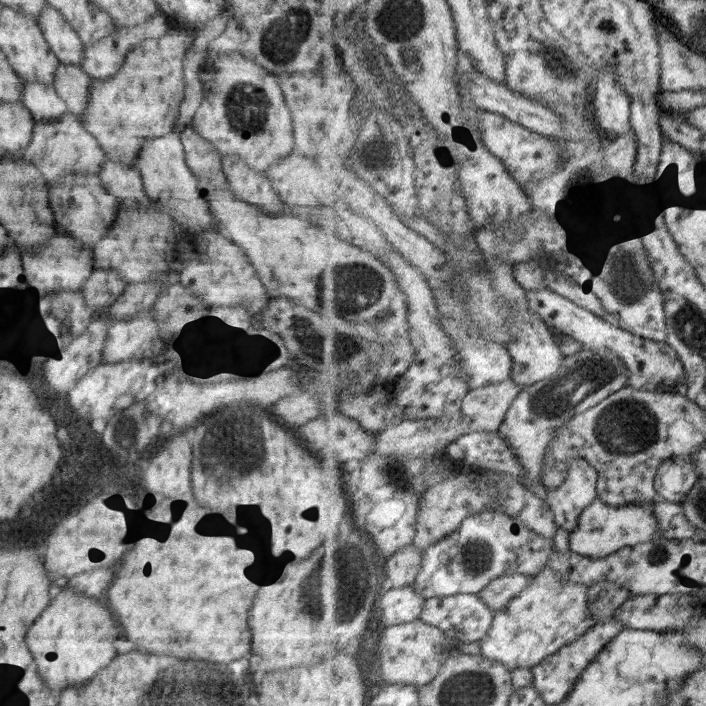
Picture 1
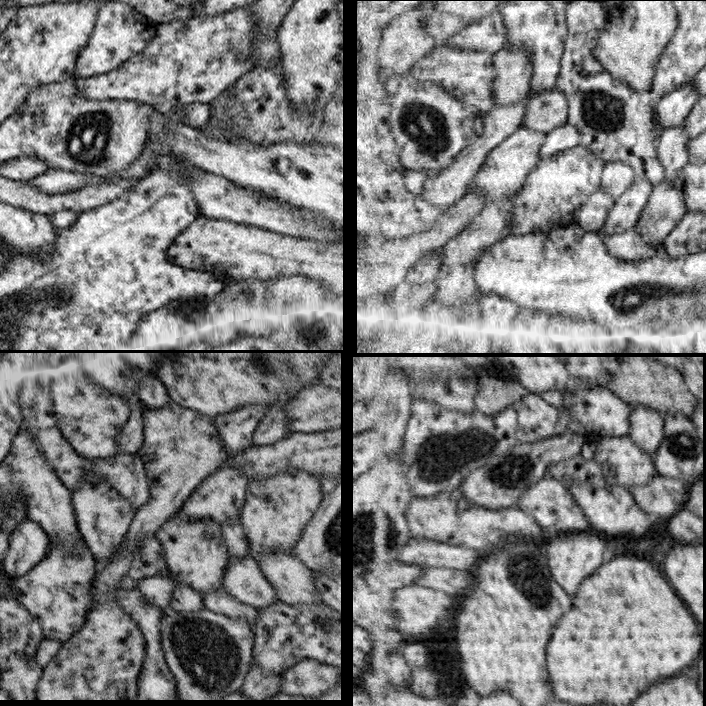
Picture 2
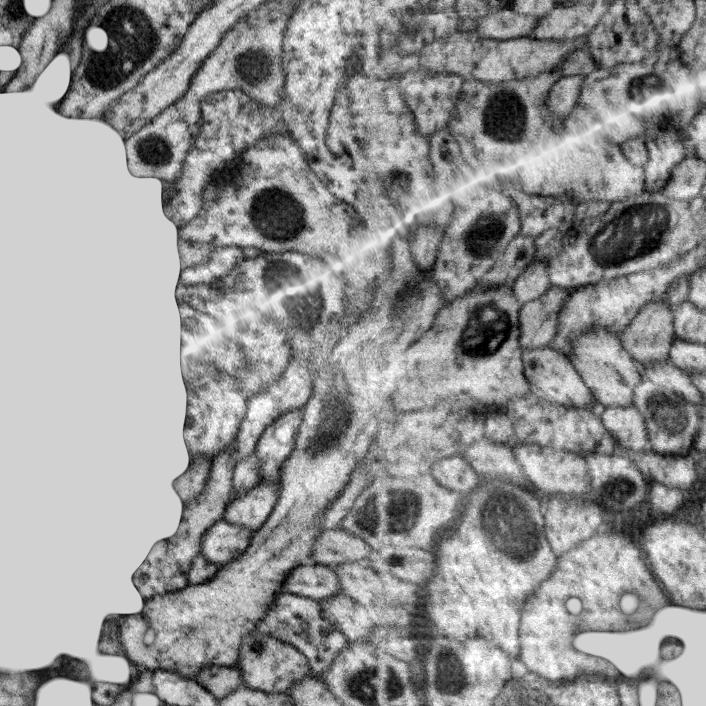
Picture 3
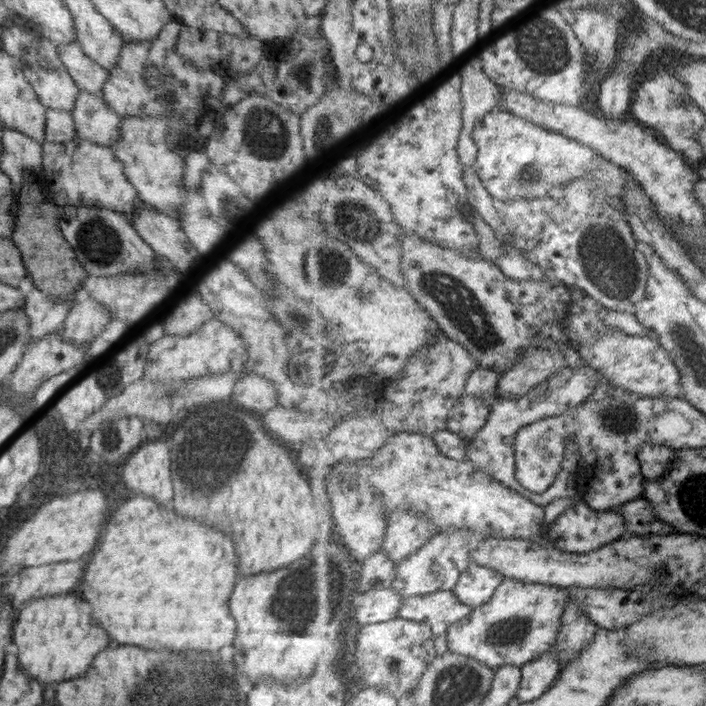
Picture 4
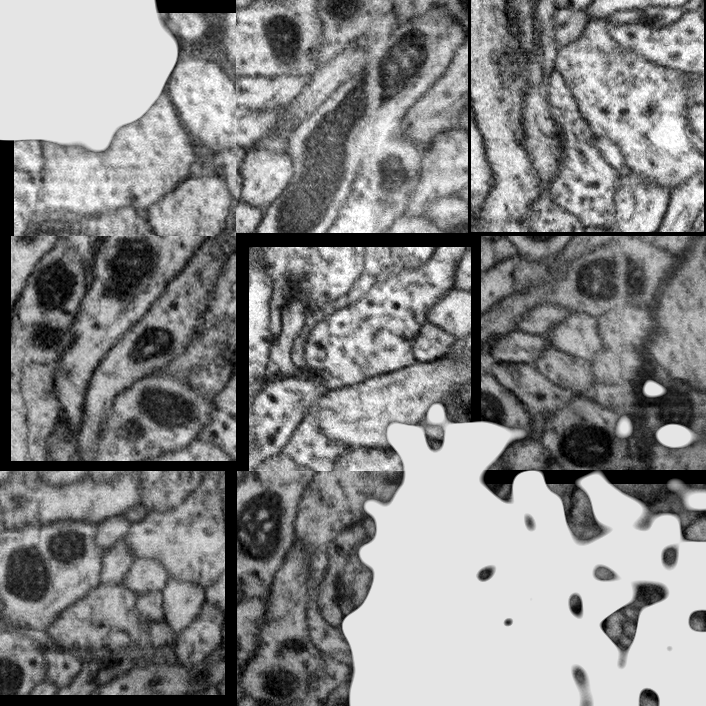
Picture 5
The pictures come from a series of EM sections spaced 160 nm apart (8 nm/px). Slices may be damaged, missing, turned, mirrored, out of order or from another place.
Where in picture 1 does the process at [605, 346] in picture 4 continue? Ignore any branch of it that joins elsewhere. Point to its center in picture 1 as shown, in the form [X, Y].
[653, 366]

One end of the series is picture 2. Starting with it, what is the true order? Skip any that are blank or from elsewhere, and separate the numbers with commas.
2, 3, 5, 4, 1

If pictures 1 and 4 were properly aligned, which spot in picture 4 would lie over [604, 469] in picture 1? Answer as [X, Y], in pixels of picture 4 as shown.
[600, 464]

